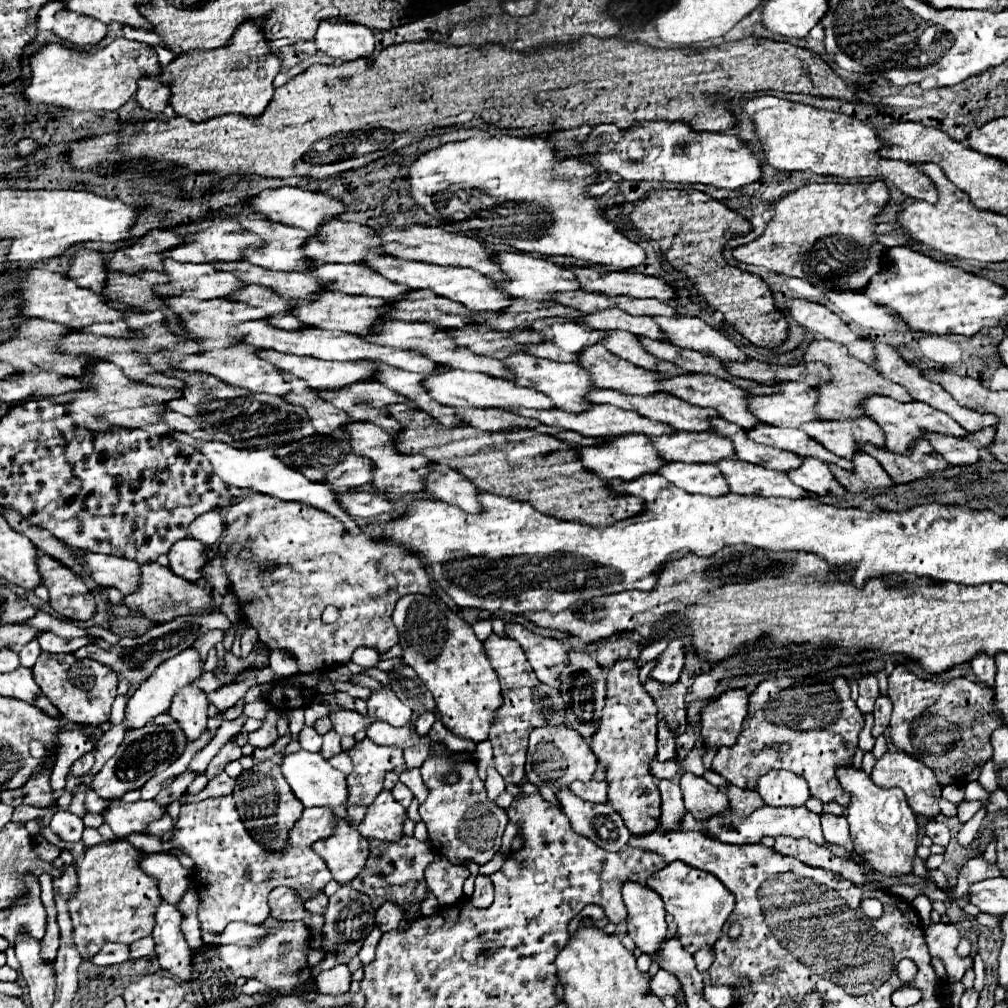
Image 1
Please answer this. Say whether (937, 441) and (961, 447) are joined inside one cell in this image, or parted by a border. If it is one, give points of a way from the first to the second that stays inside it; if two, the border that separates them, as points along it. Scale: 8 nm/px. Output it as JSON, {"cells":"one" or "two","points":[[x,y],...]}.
{"cells":"one","points":[[949,442]]}

